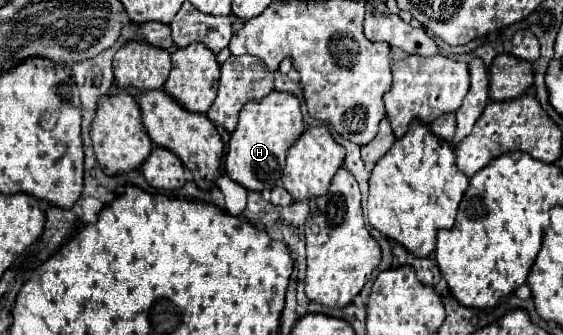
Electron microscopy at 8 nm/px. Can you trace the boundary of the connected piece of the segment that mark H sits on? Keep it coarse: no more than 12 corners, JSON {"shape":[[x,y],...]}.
{"shape":[[273,90],[245,104],[225,156],[247,190],[275,188],[303,130],[301,104]]}

